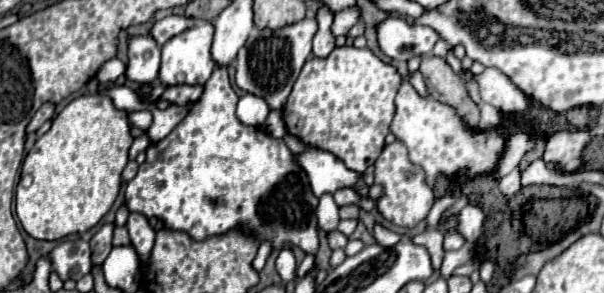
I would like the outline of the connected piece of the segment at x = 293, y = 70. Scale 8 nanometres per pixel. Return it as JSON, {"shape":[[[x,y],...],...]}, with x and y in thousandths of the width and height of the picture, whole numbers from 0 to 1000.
{"shape":[[[507,58],[480,92],[457,106],[417,99],[407,154],[397,167],[391,201],[391,290],[407,317],[437,317],[447,372],[467,372],[483,290],[517,174],[517,126],[526,99],[520,58]]]}

